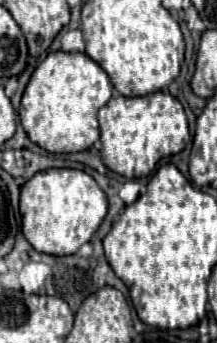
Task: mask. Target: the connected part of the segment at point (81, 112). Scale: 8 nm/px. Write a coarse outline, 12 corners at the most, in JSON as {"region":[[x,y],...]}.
{"region":[[54,51],[32,73],[20,123],[48,153],[98,139],[112,97],[86,53]]}

